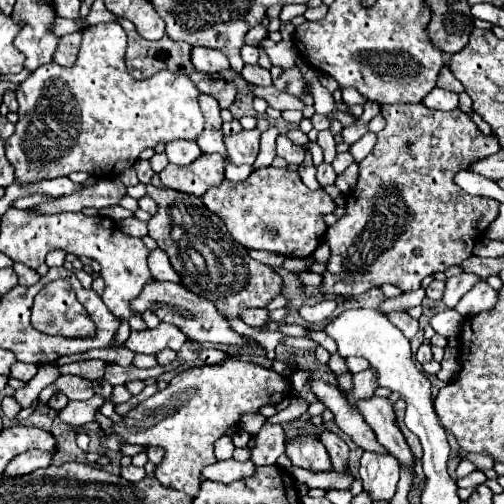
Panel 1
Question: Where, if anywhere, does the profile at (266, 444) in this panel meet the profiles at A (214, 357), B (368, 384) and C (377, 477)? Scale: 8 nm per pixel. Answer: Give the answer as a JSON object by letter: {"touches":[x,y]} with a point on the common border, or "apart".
{"A":"apart","B":"apart","C":"apart"}

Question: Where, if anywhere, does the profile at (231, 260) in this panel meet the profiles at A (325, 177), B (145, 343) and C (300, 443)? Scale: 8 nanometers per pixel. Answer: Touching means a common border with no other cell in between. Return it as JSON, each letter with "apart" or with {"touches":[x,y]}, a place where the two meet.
{"A":"apart","B":"apart","C":"apart"}

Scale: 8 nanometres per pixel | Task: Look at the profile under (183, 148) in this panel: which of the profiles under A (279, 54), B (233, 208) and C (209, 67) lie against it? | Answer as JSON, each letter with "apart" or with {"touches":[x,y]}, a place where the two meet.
{"A":"apart","B":"apart","C":"apart"}

